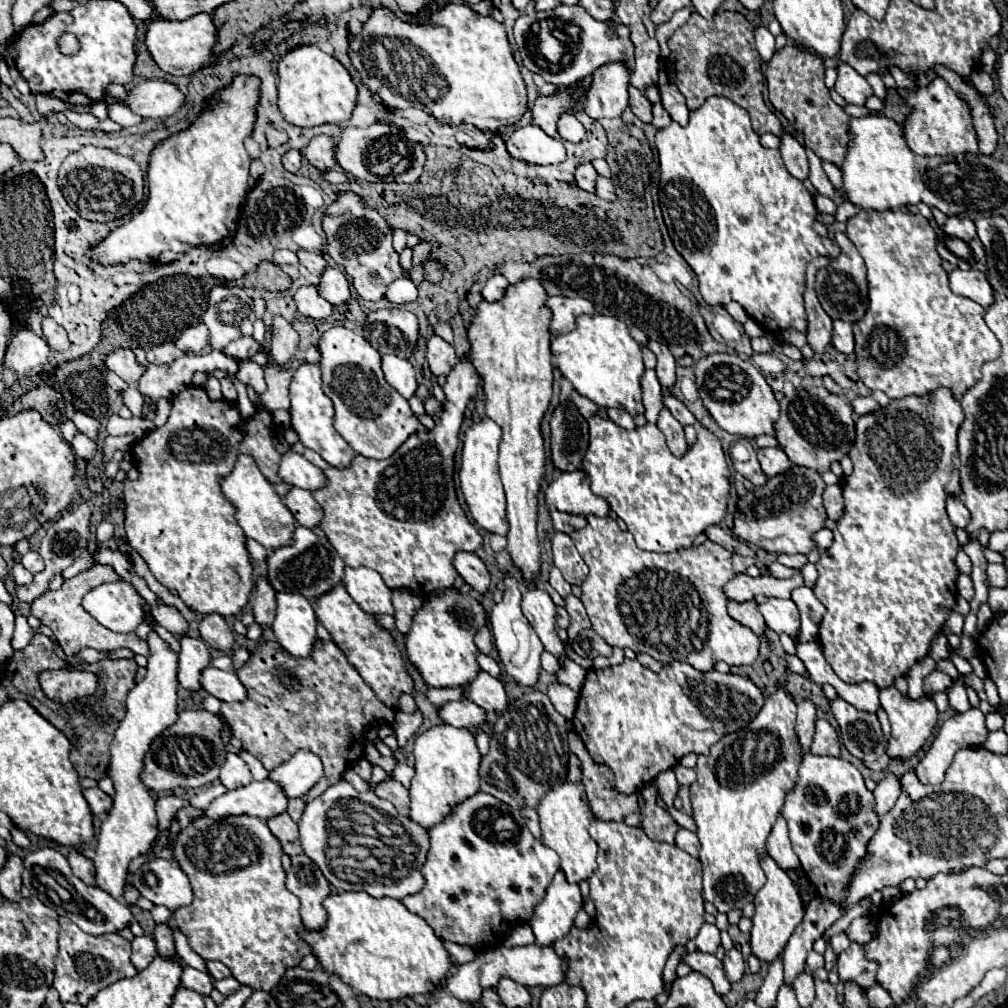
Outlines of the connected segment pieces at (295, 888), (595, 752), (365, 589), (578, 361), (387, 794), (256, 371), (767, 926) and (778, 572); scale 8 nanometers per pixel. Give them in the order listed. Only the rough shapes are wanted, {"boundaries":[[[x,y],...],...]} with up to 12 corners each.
{"boundaries":[[[305,854],[291,858],[287,890],[301,900],[305,928],[327,920],[329,882]],[[589,670],[573,730],[641,792],[761,710],[743,676]],[[345,568],[343,586],[367,614],[393,614],[371,568]],[[621,320],[557,334],[561,374],[601,408],[643,412],[641,346]],[[393,778],[375,784],[379,798],[393,802],[409,818],[409,788]],[[255,362],[239,364],[231,374],[257,394],[267,390],[265,370]],[[761,856],[751,950],[771,962],[803,920],[799,892]],[[779,562],[769,564],[767,570],[773,578],[791,578],[797,570]]]}

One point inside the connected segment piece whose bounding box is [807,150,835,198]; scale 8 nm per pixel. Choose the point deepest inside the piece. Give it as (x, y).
(818, 178)

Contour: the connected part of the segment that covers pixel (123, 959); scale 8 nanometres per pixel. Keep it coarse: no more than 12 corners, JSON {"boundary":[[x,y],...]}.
{"boundary":[[59,918],[61,1002],[87,1004],[139,970],[119,934]]}

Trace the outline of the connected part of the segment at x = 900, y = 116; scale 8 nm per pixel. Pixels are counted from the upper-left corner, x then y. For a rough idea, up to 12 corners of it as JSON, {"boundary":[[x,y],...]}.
{"boundary":[[887,88],[883,108],[877,114],[905,120],[909,110],[895,88]]}

